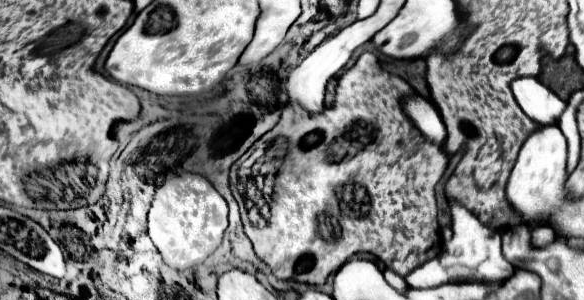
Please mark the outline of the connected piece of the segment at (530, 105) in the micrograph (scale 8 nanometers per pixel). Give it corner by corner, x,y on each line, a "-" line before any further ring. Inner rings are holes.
533,77
513,79
511,91
523,113
541,125
557,123
565,109
565,101
561,101
549,87
543,87
543,83

